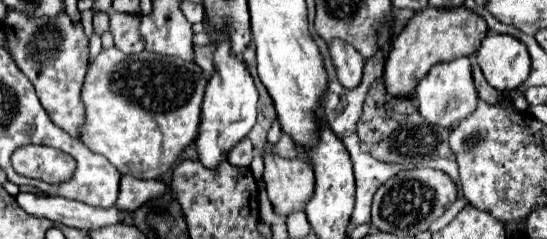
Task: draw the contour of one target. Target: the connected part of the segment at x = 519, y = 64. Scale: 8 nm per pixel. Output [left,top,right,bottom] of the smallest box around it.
[474,32,530,92]

